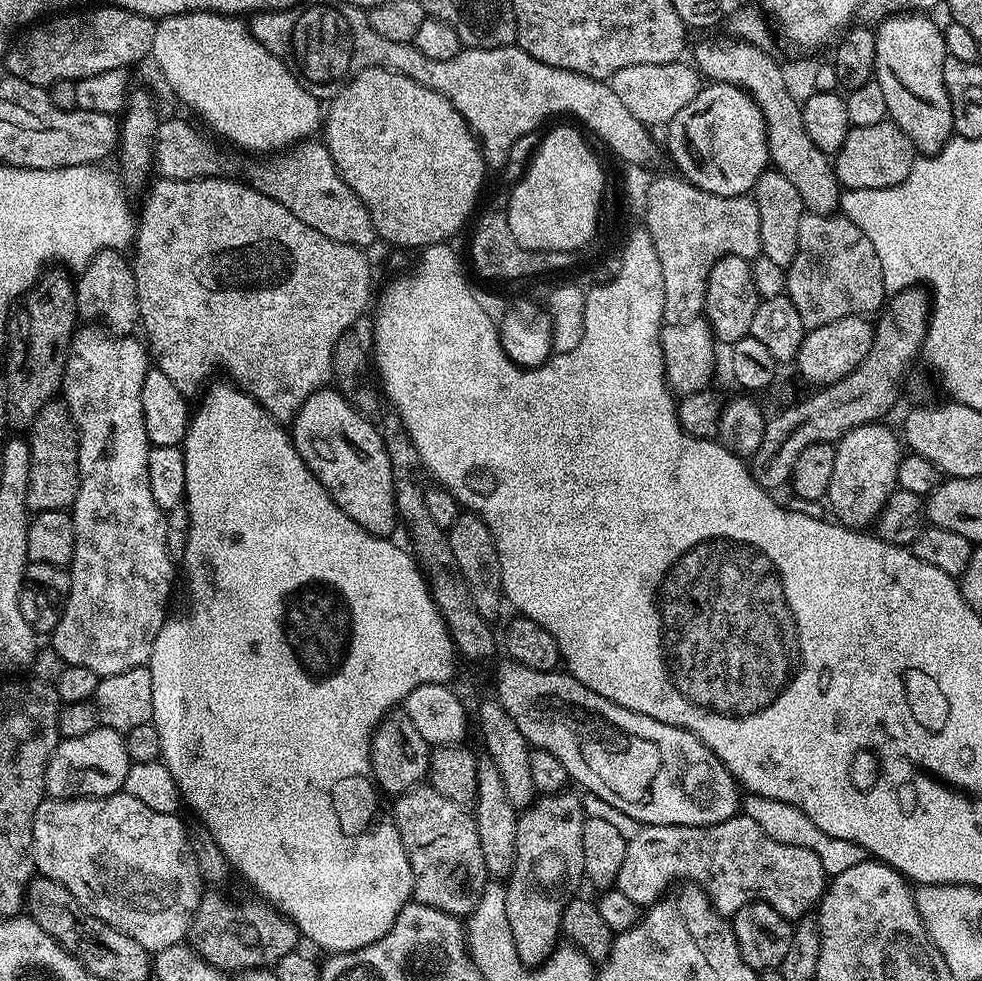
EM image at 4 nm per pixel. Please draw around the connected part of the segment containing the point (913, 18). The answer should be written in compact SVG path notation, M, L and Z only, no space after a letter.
M902 12L885 16L875 25L876 34L876 75L874 79L882 86L882 95L886 98L887 119L891 120L910 138L917 153L932 156L942 150L947 140L952 139L952 111L950 98L946 94L946 86L942 78L942 66L948 56L944 45L944 33L941 25L931 20L931 15Z

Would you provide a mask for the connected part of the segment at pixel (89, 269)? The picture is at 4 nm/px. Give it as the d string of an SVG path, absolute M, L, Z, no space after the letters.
M107 248L97 254L85 268L79 273L76 285L76 310L81 317L84 316L85 321L99 322L107 331L118 335L126 336L135 333L140 324L140 311L138 310L138 302L136 301L136 283L134 282L134 274L132 273L132 265L129 257L124 257L123 251L115 248Z

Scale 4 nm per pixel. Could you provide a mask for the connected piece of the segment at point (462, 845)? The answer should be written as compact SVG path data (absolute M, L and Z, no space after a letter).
M417 786L395 797L390 811L396 821L396 829L404 843L412 867L412 894L417 904L425 904L434 910L442 910L451 916L467 918L481 907L484 888L490 883L488 867L482 862L482 845L478 843L478 826L475 815L465 805L442 798L431 786Z

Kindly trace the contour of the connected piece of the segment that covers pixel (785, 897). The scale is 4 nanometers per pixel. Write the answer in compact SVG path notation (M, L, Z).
M743 814L710 826L650 824L634 834L626 846L615 891L626 894L637 906L651 906L677 882L699 886L714 907L729 918L742 906L760 900L793 922L819 905L826 887L824 867L814 850L774 842L754 818Z

